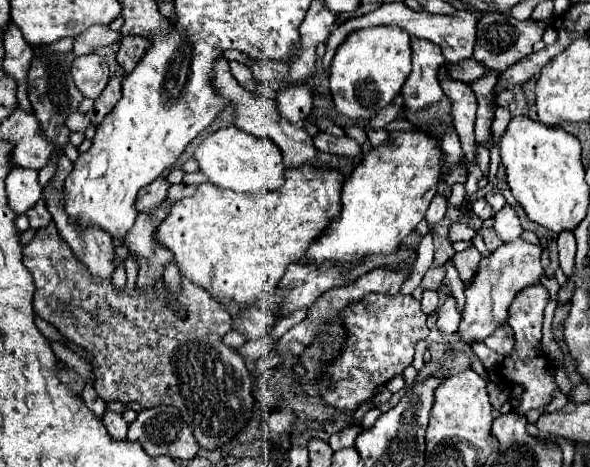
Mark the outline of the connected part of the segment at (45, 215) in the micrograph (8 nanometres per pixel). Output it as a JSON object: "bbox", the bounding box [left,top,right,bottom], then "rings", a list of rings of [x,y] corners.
{"bbox":[26,200,52,228],"rings":[[[40,200],[40,202],[38,202],[32,210],[28,210],[26,214],[28,214],[28,218],[30,218],[30,226],[32,226],[32,228],[46,228],[46,226],[52,222],[52,216],[50,216],[50,212],[46,210],[44,200]]]}

